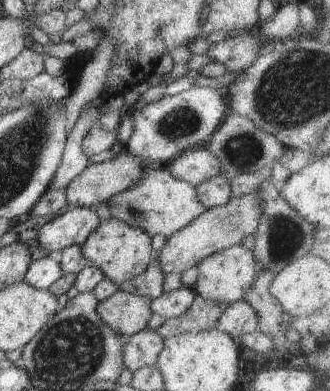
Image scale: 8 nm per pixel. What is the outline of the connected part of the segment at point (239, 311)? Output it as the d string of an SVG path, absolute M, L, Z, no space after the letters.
M238 301L238 303L227 305L226 309L222 311L215 330L228 333L230 337L238 340L242 335L256 332L259 322L260 317L258 317L254 307L246 301Z

